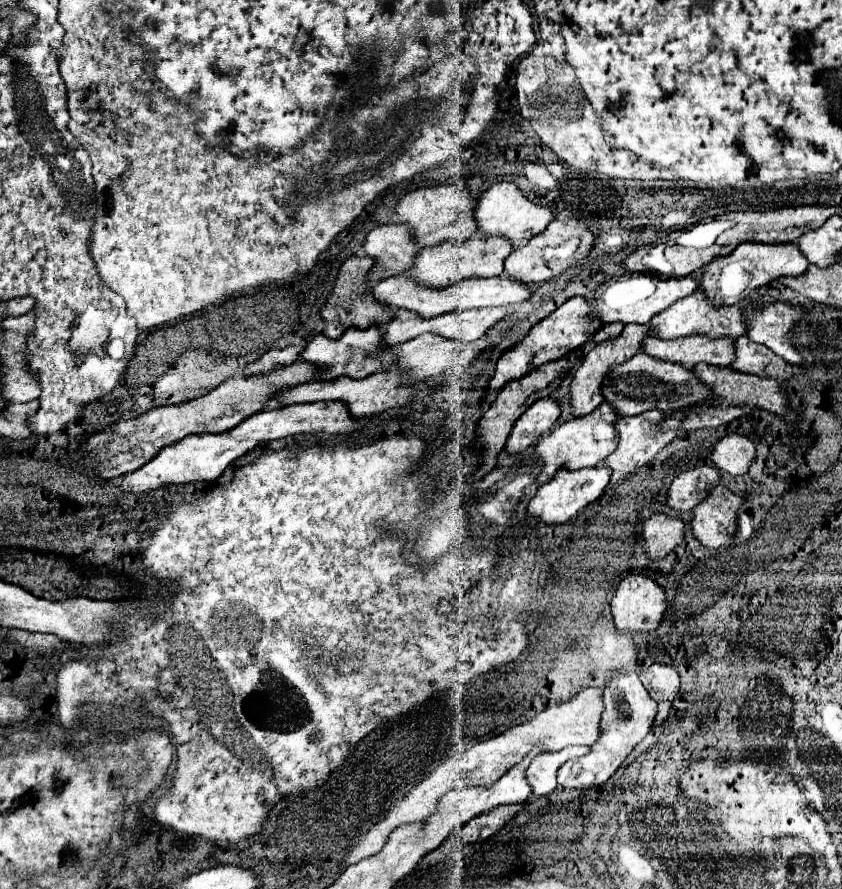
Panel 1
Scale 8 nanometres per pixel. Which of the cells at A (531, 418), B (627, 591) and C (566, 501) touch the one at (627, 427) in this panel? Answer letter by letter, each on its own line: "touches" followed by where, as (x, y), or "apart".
A: apart
B: apart
C: touches (611, 473)

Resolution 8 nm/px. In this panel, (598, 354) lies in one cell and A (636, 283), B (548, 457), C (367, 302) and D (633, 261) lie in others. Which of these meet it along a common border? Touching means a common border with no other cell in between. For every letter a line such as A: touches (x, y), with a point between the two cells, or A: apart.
A: touches (637, 322)
B: touches (589, 412)
C: apart
D: apart

